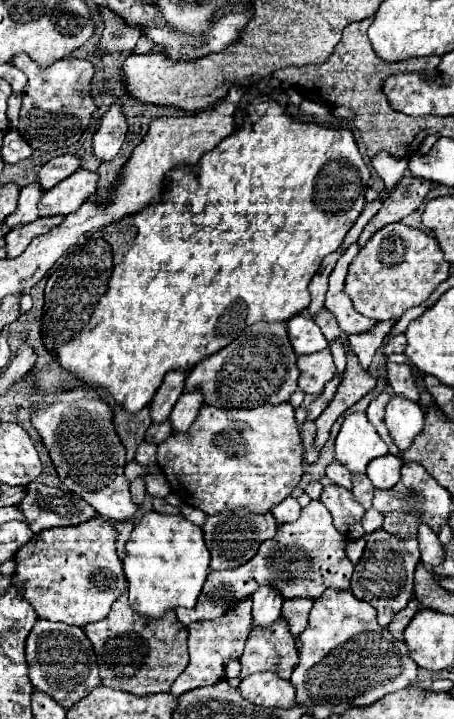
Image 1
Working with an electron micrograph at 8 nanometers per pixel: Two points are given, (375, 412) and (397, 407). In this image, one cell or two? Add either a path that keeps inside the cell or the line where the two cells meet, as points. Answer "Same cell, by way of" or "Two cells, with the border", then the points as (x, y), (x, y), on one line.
Two cells, with the border (392, 394), (390, 401), (386, 404), (385, 423), (401, 452)

